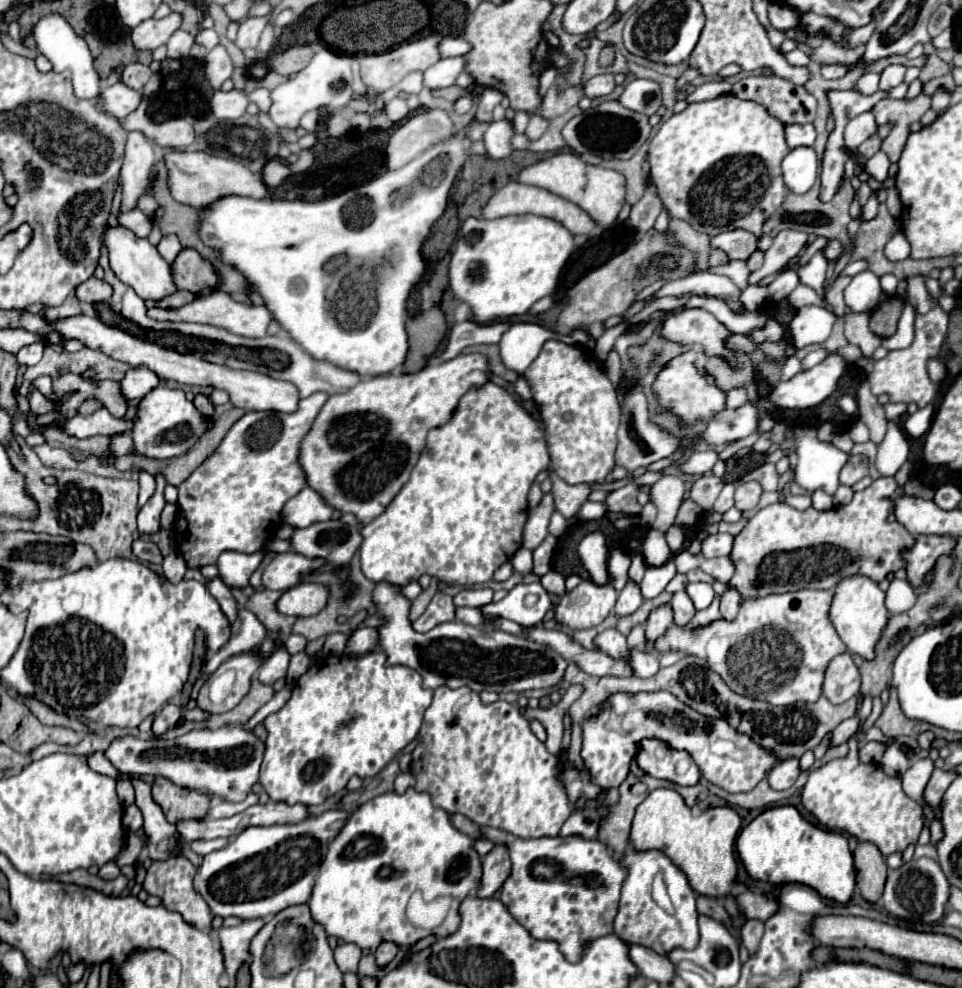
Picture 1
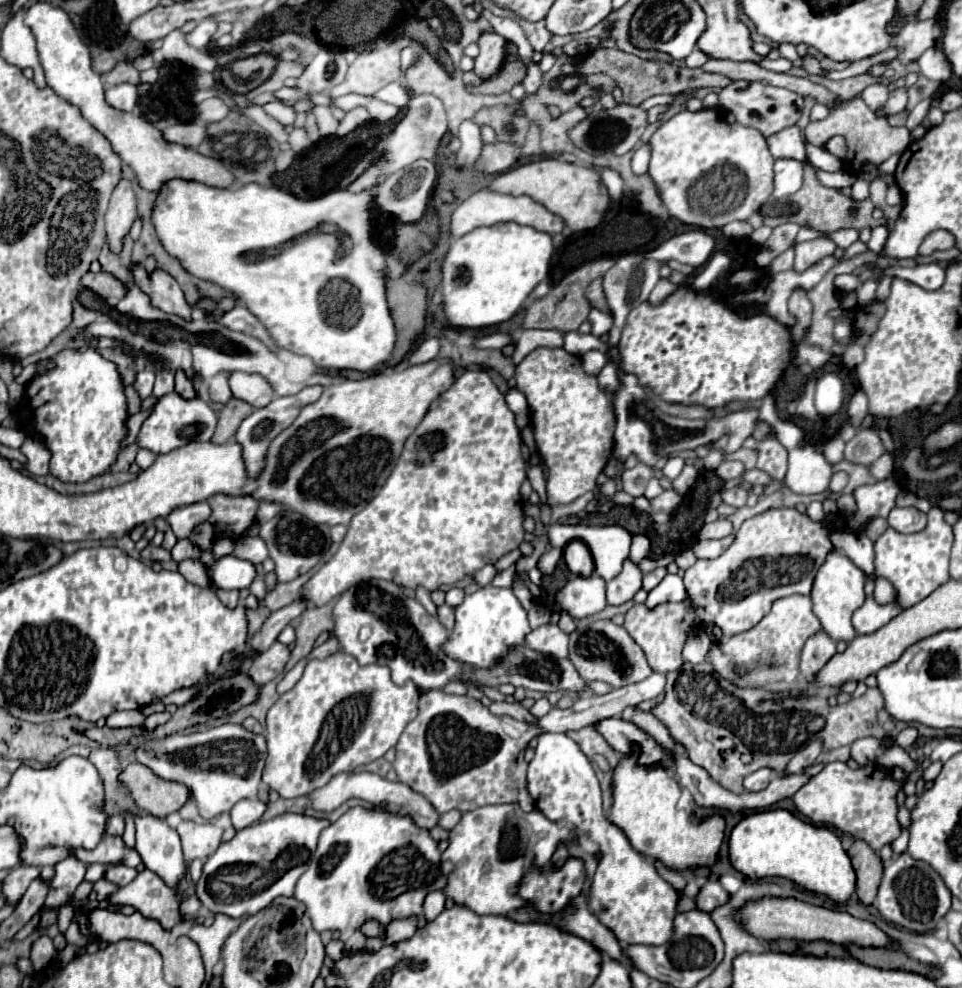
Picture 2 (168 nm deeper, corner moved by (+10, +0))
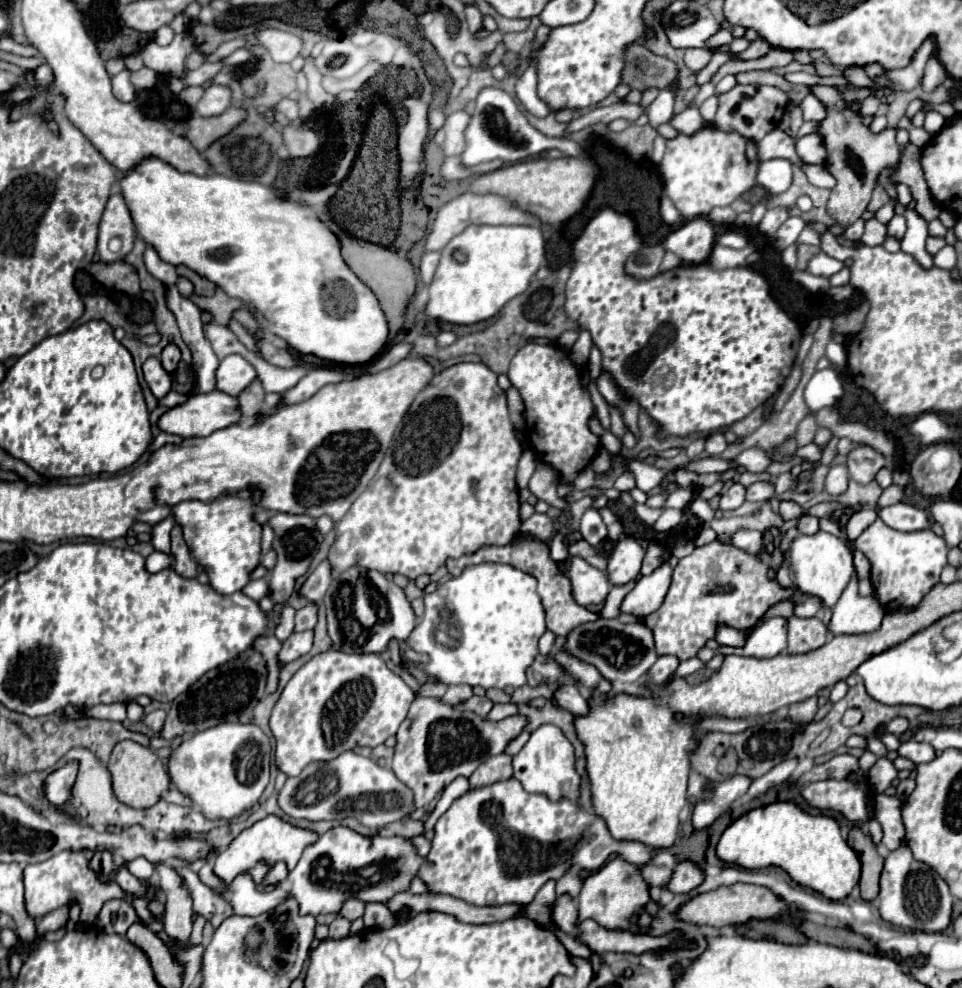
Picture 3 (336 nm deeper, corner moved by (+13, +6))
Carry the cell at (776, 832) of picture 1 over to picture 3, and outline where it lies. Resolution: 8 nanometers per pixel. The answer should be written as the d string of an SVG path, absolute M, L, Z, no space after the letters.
M774 802L774 804L750 810L748 814L740 816L736 822L732 822L724 830L724 834L716 846L716 854L720 860L724 860L728 864L738 864L748 870L778 866L778 868L786 870L796 884L812 888L814 892L820 892L828 900L844 900L852 892L852 888L858 884L860 866L862 866L858 852L854 852L846 844L846 840L840 834L840 826L832 816L826 816L826 814L812 816L812 814L804 812L802 808L798 808L794 802Z

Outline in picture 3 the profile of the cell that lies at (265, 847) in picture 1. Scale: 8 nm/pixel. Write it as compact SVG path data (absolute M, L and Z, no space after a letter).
M268 816L260 822L256 822L254 826L246 828L224 852L220 852L216 856L214 872L216 872L216 876L220 876L220 880L234 880L240 872L252 872L252 876L256 876L256 880L264 880L264 872L268 872L268 868L276 862L286 862L288 870L292 870L298 864L304 848L314 844L316 840L318 840L316 832L290 826L288 822L280 820L278 816Z

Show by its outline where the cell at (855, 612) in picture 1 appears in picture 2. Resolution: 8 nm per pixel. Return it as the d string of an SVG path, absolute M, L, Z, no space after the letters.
M831 552L827 556L827 562L819 568L815 582L813 582L813 590L811 590L811 598L813 598L813 612L819 618L823 630L835 640L845 640L851 642L857 632L851 624L851 616L857 608L863 606L865 602L865 574L845 556L839 552Z

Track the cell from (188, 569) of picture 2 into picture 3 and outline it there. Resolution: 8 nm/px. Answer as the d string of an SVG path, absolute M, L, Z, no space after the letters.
M168 516L166 520L162 520L160 524L156 524L152 528L152 546L160 552L168 552L170 550L170 530L174 526L172 516Z

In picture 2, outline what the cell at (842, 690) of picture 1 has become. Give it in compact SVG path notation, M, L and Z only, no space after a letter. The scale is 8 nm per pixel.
M819 632L815 636L811 636L801 652L801 676L807 682L815 682L819 670L837 654L835 642L825 634Z

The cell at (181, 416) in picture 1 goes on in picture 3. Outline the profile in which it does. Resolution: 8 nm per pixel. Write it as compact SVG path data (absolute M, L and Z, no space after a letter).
M212 390L212 392L208 392L208 396L192 396L192 400L188 400L186 404L168 410L158 420L158 426L164 432L178 434L182 438L188 438L188 436L210 436L216 430L228 428L232 424L238 424L240 418L242 418L242 412L240 412L240 406L238 406L238 398L234 398L234 396L226 394L226 392L220 392L220 390Z

